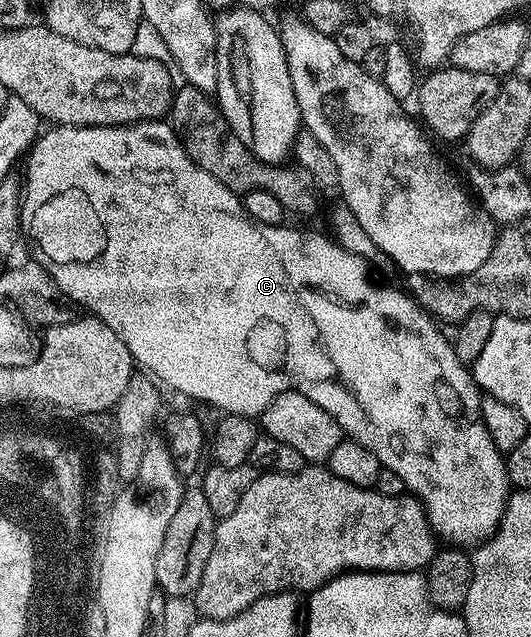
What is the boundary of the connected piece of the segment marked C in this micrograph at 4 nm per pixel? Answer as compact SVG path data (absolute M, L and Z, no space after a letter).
M147 121L144 123L123 125L121 127L64 127L54 125L49 129L51 131L43 130L35 138L24 159L24 162L26 161L26 175L24 174L24 194L22 196L23 232L28 233L28 239L30 235L35 249L43 255L41 258L44 260L50 274L54 276L54 283L62 290L63 296L71 304L79 303L80 306L87 307L85 310L91 316L98 318L105 325L108 325L109 329L112 329L112 332L116 333L116 336L120 337L121 341L126 343L133 362L143 372L149 373L159 384L165 385L167 383L172 390L179 391L180 394L187 395L190 399L199 399L202 403L211 403L212 406L219 407L219 412L228 415L258 417L261 416L263 409L280 393L284 393L285 391L299 391L300 393L304 393L304 397L308 397L308 401L316 401L316 405L320 405L320 409L324 409L324 413L328 413L328 417L332 417L338 422L343 436L355 439L360 445L372 449L372 453L376 453L376 457L382 462L382 466L392 469L392 473L396 473L396 477L400 477L400 481L404 481L406 491L421 503L423 511L426 512L426 520L430 522L431 531L434 532L435 536L441 542L442 539L446 542L443 544L453 545L458 549L474 549L485 543L498 530L498 522L500 522L502 514L506 511L506 500L512 494L510 478L506 472L506 456L498 450L498 446L492 441L492 437L482 420L483 396L480 394L478 384L474 381L471 368L467 364L462 363L460 357L456 357L453 342L448 338L448 335L445 335L441 331L443 328L419 304L418 308L402 291L393 291L390 287L377 287L370 280L369 269L371 268L368 266L367 261L357 256L356 253L350 253L348 249L342 248L333 238L327 237L325 239L324 236L317 235L314 231L297 231L296 228L289 227L289 225L273 227L272 225L260 225L259 223L252 222L248 217L248 213L242 207L241 198L235 195L233 191L229 191L224 185L220 185L220 181L216 181L216 177L212 177L212 173L204 173L204 169L200 169L200 165L196 165L190 160L185 145L178 137L178 132L174 130L169 122Z

